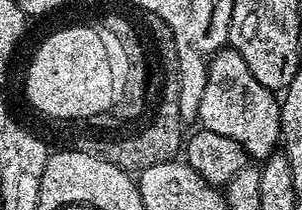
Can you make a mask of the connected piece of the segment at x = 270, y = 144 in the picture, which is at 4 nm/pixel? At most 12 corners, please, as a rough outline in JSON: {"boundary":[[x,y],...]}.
{"boundary":[[227,46],[210,57],[197,123],[251,161],[279,147],[282,105]]}

